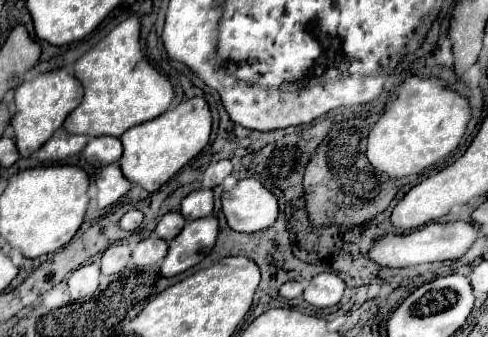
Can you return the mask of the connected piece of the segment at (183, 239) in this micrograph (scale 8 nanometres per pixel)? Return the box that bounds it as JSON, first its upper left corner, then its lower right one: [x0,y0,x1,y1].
[161,216,219,276]

